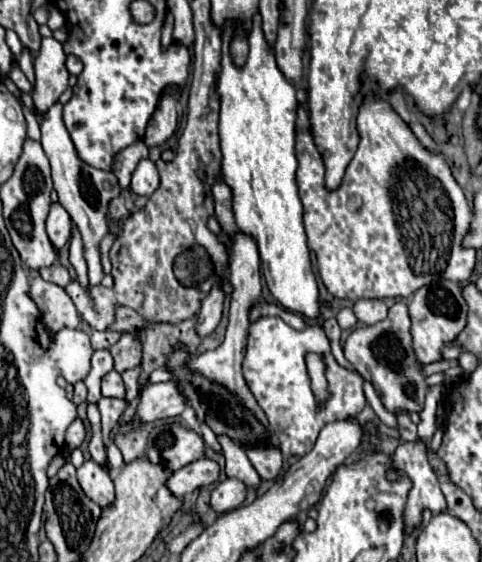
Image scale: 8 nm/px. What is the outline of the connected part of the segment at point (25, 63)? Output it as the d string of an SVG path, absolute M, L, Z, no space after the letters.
M24 49L22 51L22 57L18 59L18 65L20 65L20 69L26 73L26 77L28 77L28 81L30 83L34 83L34 69L32 69L32 55L30 55L30 51L28 49Z

